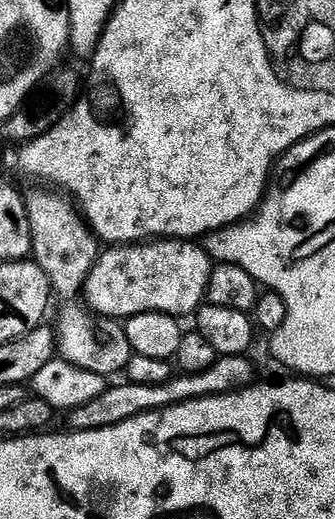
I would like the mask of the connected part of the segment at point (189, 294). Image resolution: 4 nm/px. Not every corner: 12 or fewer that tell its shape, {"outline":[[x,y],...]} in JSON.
{"outline":[[189,240],[110,246],[84,296],[111,318],[185,318],[215,267]]}

